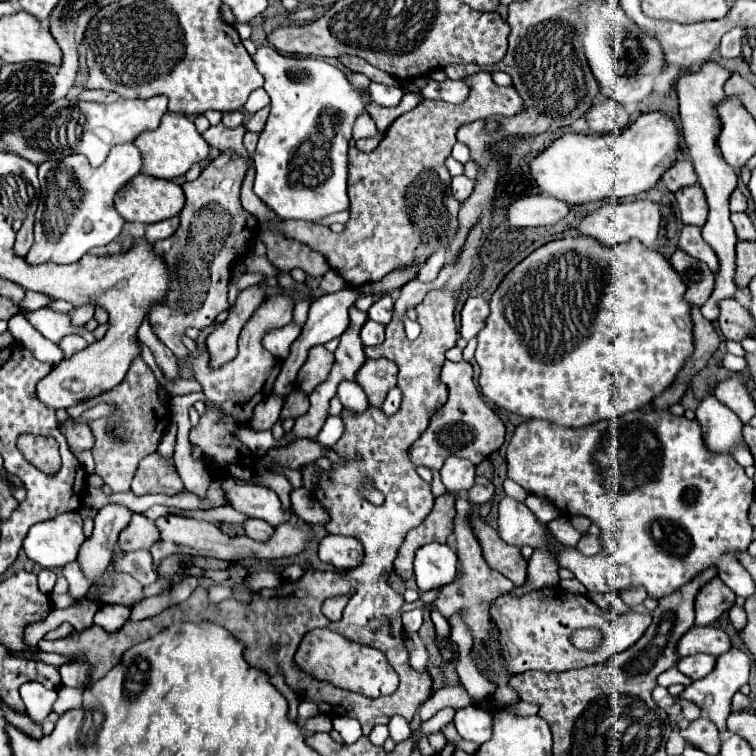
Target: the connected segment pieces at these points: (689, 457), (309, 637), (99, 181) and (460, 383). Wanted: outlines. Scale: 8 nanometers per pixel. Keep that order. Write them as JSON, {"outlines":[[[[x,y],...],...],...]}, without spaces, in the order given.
{"outlines":[[[[655,408],[635,410],[583,428],[561,428],[547,420],[525,420],[515,428],[507,446],[507,476],[529,494],[551,500],[563,514],[579,514],[599,526],[603,548],[597,556],[587,558],[573,548],[561,548],[555,554],[559,566],[569,568],[589,592],[645,586],[649,596],[657,600],[681,588],[701,570],[717,566],[719,578],[737,596],[749,598],[755,594],[755,582],[737,560],[737,552],[751,544],[753,526],[747,512],[755,498],[755,484],[731,454],[715,454],[705,448],[697,420]]],[[[317,628],[317,630],[311,630],[309,634],[305,634],[305,638],[295,654],[295,662],[305,672],[315,676],[317,680],[331,682],[339,688],[359,692],[369,698],[387,696],[397,690],[397,672],[389,666],[389,662],[385,660],[385,656],[381,652],[355,644],[327,628]]],[[[113,146],[107,160],[93,168],[81,154],[39,166],[41,198],[35,214],[35,242],[27,254],[29,262],[79,262],[91,248],[107,246],[113,242],[125,224],[113,206],[115,192],[141,172],[141,154],[137,146]]],[[[447,360],[441,372],[441,380],[449,386],[449,400],[441,410],[435,412],[425,434],[411,446],[411,460],[415,462],[415,466],[427,466],[431,470],[441,470],[445,458],[449,456],[459,456],[471,460],[473,464],[487,460],[493,452],[497,452],[503,446],[505,426],[501,418],[479,396],[473,382],[473,366],[467,360]]]]}

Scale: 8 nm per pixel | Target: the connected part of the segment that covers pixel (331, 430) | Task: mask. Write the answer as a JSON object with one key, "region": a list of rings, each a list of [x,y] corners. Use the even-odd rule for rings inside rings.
{"region":[[[327,416],[327,422],[323,424],[321,432],[315,436],[319,444],[323,446],[333,446],[333,442],[343,434],[343,418],[341,416]]]}

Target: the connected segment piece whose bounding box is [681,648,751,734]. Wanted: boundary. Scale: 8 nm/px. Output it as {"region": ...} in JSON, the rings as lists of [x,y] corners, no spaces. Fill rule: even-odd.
{"region":[[[731,648],[729,652],[725,652],[725,654],[721,654],[721,656],[717,658],[717,664],[715,664],[713,672],[709,672],[705,678],[695,680],[693,684],[689,684],[689,686],[683,690],[681,698],[683,698],[683,700],[689,700],[689,702],[693,702],[693,704],[697,704],[697,706],[703,710],[703,714],[707,714],[709,720],[713,720],[713,722],[717,724],[719,732],[723,734],[723,732],[727,730],[725,720],[727,720],[727,716],[731,714],[731,698],[733,698],[733,694],[735,694],[743,684],[747,684],[749,670],[751,670],[751,662],[749,662],[747,654],[745,654],[743,650],[739,650],[739,648]]]}

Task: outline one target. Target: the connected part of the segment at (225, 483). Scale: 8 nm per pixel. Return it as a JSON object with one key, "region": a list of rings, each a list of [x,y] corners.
{"region":[[[217,478],[217,484],[227,490],[227,498],[231,506],[251,518],[263,518],[271,526],[279,526],[281,522],[289,522],[293,510],[283,510],[279,498],[273,490],[263,486],[237,486],[233,478]]]}

